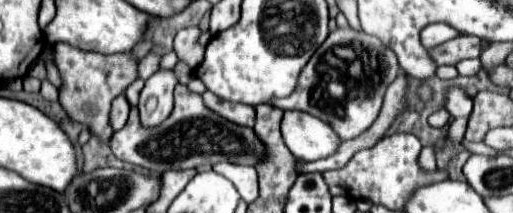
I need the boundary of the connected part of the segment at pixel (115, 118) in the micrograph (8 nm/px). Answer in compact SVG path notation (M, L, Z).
M119 95L113 99L113 107L111 107L111 125L115 131L119 131L125 123L127 123L127 117L129 117L129 103L125 99L125 95Z

